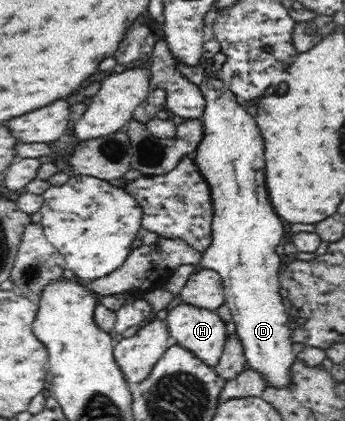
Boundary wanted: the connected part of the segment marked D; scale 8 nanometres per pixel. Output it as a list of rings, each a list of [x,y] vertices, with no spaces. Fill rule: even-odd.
[[[206,78],[206,80],[199,85],[199,88],[202,90],[202,93],[207,100],[206,110],[201,117],[201,121],[204,125],[204,138],[202,138],[198,150],[196,150],[191,157],[195,160],[202,176],[206,179],[206,182],[210,185],[212,206],[214,209],[214,216],[211,223],[213,234],[211,245],[203,254],[201,263],[204,268],[215,270],[223,280],[225,303],[228,305],[228,308],[230,308],[232,320],[236,329],[235,336],[240,339],[246,363],[248,363],[250,368],[254,369],[254,371],[260,373],[260,377],[264,379],[264,385],[266,385],[266,387],[285,389],[291,383],[291,366],[297,359],[297,355],[294,355],[294,352],[292,351],[293,342],[291,339],[291,325],[295,316],[286,311],[286,308],[282,303],[282,297],[280,297],[281,284],[279,283],[280,277],[278,276],[278,272],[280,272],[280,255],[276,253],[276,246],[282,242],[282,238],[284,238],[286,234],[284,233],[284,224],[275,214],[274,207],[270,205],[270,199],[268,199],[268,192],[266,192],[266,182],[264,182],[264,172],[266,172],[266,170],[264,170],[264,144],[262,144],[264,140],[262,140],[262,135],[260,134],[260,129],[256,124],[254,116],[250,116],[250,114],[246,112],[245,106],[240,106],[240,104],[238,104],[236,101],[237,96],[230,92],[228,86],[222,83],[220,79]]]

